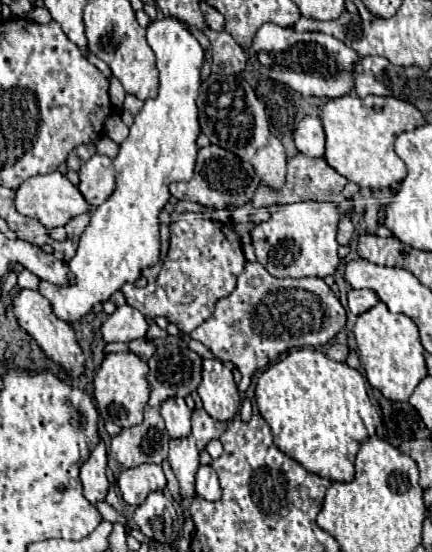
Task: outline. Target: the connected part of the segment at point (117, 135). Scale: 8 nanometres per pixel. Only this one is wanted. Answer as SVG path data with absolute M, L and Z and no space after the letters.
M113 113L113 115L107 117L103 133L105 133L109 139L113 139L115 143L121 143L121 141L127 139L127 135L129 135L129 127L121 121L119 113Z

